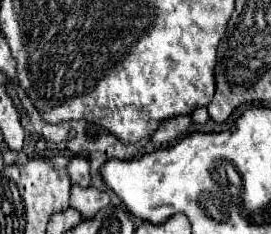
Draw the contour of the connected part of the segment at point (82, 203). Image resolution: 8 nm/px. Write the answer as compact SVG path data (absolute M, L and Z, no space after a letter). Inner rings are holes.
M71 186L71 206L81 212L83 218L93 218L101 208L109 206L111 198L107 192L97 190L93 186L81 188L81 186Z

